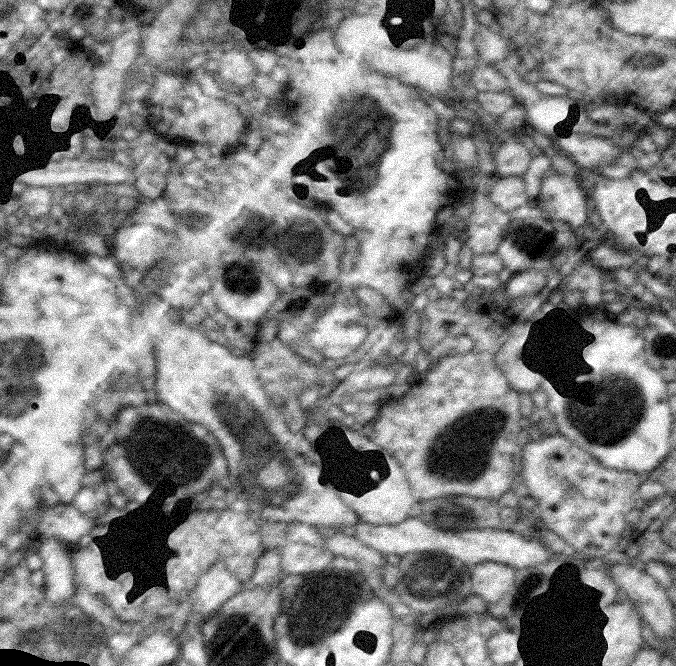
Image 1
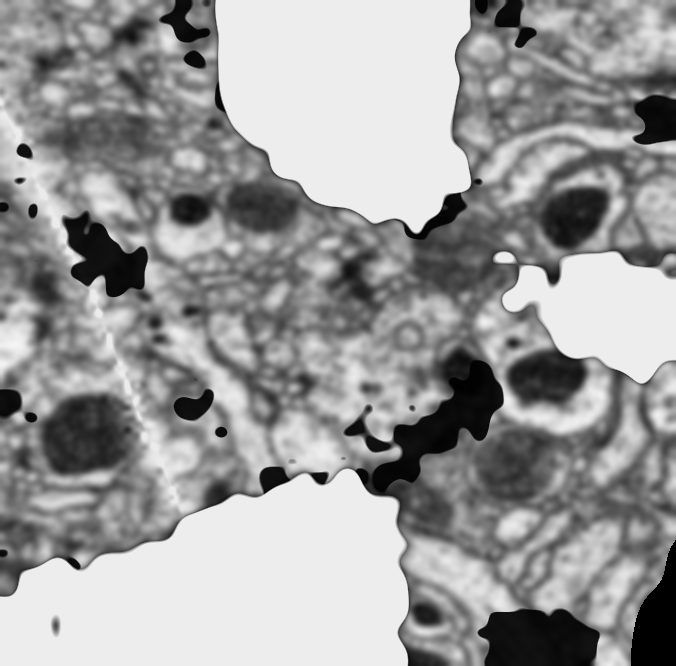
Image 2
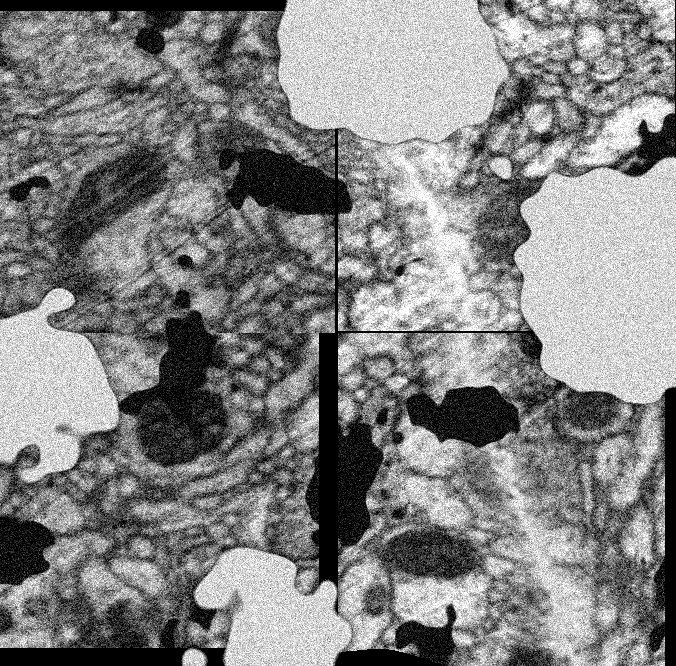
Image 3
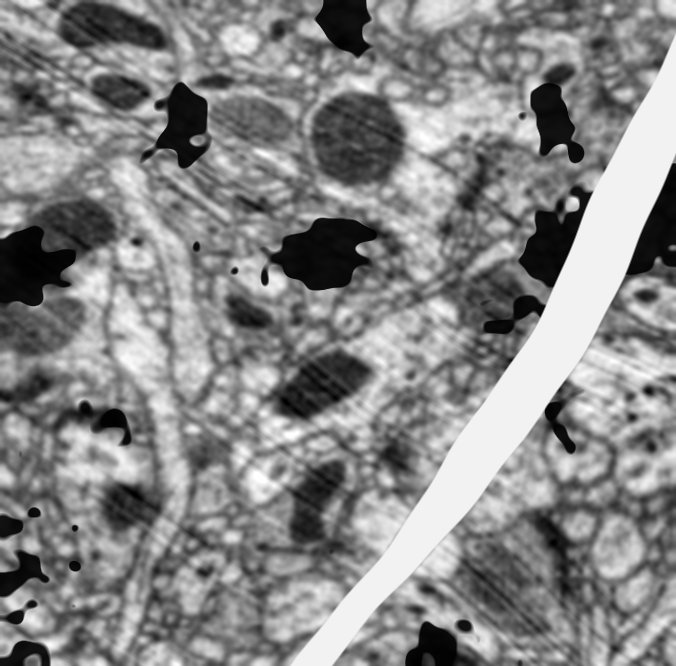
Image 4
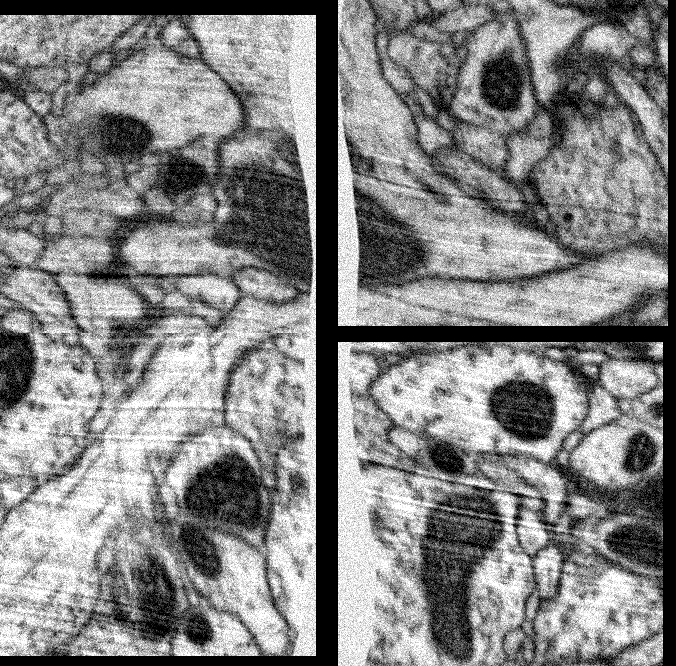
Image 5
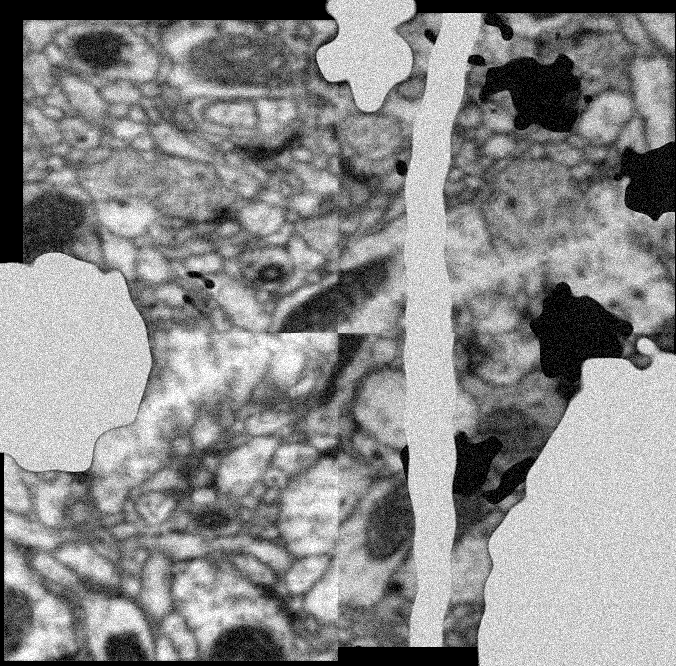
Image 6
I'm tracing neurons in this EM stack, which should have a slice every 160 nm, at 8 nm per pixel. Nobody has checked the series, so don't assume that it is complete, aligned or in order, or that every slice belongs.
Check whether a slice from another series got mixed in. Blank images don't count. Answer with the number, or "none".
5

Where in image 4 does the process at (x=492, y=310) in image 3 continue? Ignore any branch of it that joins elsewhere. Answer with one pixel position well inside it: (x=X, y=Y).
(x=344, y=389)

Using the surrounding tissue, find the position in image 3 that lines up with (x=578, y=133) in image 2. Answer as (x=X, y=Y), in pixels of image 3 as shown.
(x=662, y=102)

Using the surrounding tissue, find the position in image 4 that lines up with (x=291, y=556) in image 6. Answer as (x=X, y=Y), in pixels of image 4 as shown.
(x=248, y=640)

